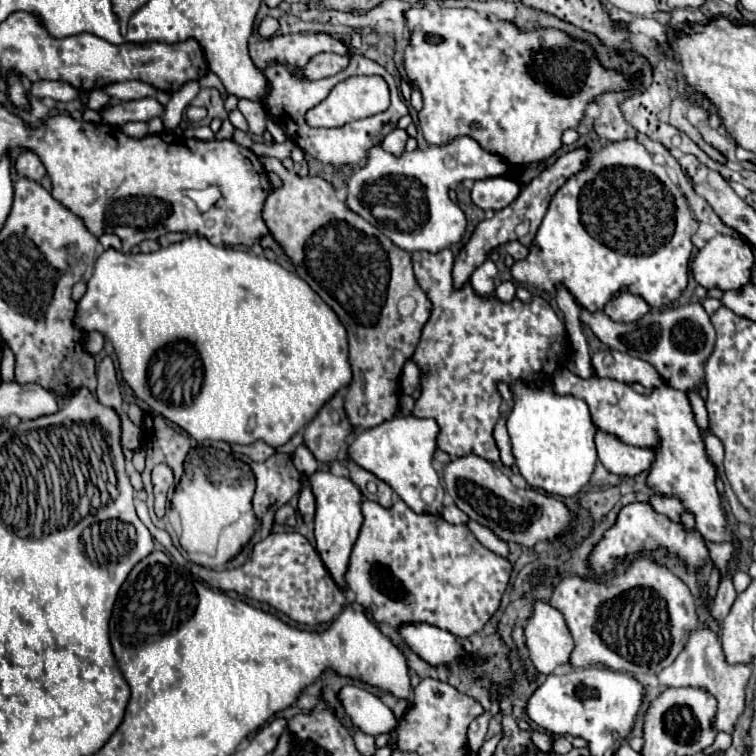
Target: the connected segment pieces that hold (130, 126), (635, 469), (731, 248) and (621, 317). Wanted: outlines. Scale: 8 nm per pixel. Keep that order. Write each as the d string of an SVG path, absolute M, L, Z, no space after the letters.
M128 122L123 126L123 132L133 138L143 138L148 135L147 124L145 122Z
M597 430L595 434L597 454L601 464L617 476L633 478L645 470L649 470L653 462L653 450L651 448L635 448L623 444L619 438Z
M717 234L715 238L711 238L705 248L701 248L691 264L691 272L693 278L697 280L697 284L705 286L705 288L721 288L721 290L735 290L741 288L743 284L749 282L749 270L753 268L753 252L751 246L741 240L741 238L733 238L733 236L723 236Z
M621 290L605 304L603 312L615 322L635 322L649 312L649 304L641 296Z

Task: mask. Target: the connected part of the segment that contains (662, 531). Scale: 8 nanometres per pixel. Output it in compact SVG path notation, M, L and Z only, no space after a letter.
M633 502L633 504L625 506L619 512L617 524L609 532L605 532L603 540L595 546L595 550L591 554L591 566L593 566L593 570L597 574L609 572L609 570L613 570L613 566L617 564L619 558L623 558L627 554L635 554L637 556L641 550L653 550L657 546L665 546L669 552L681 556L691 568L699 568L709 556L703 536L693 526L693 516L691 514L683 512L681 514L681 524L675 524L667 516L657 514L649 504Z

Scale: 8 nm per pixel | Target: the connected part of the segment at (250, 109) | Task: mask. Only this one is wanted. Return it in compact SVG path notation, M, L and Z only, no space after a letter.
M239 100L237 108L245 116L245 120L249 122L249 132L253 132L253 134L263 134L265 132L265 108L259 102Z

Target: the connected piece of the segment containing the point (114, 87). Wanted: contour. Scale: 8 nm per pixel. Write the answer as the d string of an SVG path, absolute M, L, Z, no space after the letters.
M129 80L129 82L119 82L119 84L109 84L107 88L103 88L109 96L119 98L122 102L137 100L137 98L145 98L145 96L155 96L155 88L139 82L139 80Z

